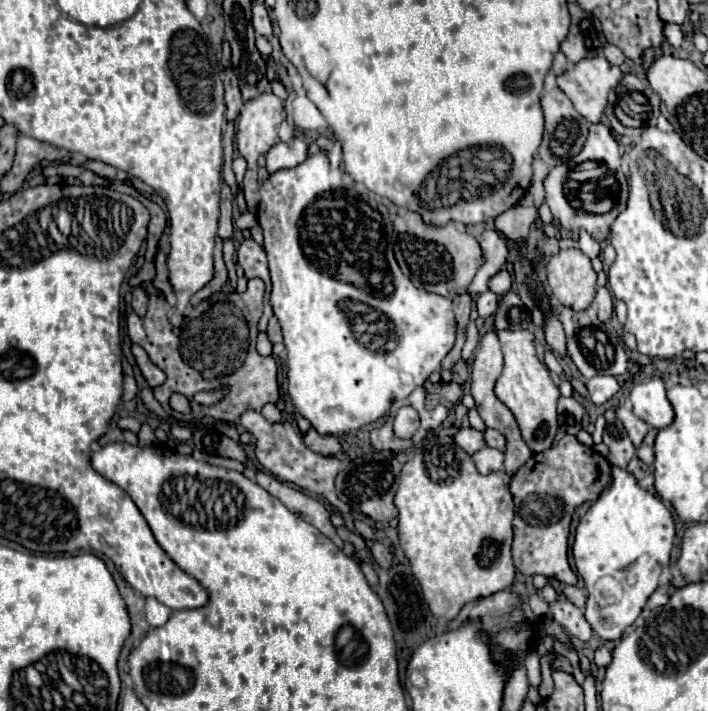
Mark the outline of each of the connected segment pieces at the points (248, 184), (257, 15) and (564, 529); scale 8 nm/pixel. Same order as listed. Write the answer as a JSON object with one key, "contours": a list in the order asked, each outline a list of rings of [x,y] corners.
{"contours":[[[[262,92],[260,96],[248,100],[244,104],[244,110],[238,116],[238,124],[236,124],[236,144],[238,144],[238,152],[244,156],[244,160],[248,162],[248,170],[244,176],[244,198],[246,198],[246,206],[254,212],[258,206],[258,180],[256,180],[256,172],[258,172],[258,156],[266,154],[274,144],[278,144],[278,128],[282,124],[282,120],[286,118],[284,112],[284,104],[278,96],[274,96],[272,92]]],[[[254,2],[254,8],[252,8],[252,24],[254,24],[254,30],[262,36],[266,36],[268,40],[272,38],[272,22],[268,18],[268,12],[262,4],[256,4]]],[[[566,434],[546,452],[532,458],[512,476],[510,492],[514,496],[514,566],[526,576],[544,574],[562,584],[578,584],[578,576],[568,564],[568,532],[576,506],[594,502],[610,484],[610,462]]]]}

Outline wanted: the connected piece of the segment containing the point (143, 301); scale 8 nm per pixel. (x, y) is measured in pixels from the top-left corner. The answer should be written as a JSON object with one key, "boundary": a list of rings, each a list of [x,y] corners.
{"boundary":[[[136,288],[132,294],[132,308],[138,316],[146,314],[146,306],[148,306],[148,296],[144,292],[144,288]]]}

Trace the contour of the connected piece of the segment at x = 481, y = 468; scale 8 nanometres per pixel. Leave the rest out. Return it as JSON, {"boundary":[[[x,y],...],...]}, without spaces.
{"boundary":[[[482,448],[482,452],[476,452],[472,456],[472,460],[480,474],[490,474],[504,468],[504,454],[494,448]]]}

